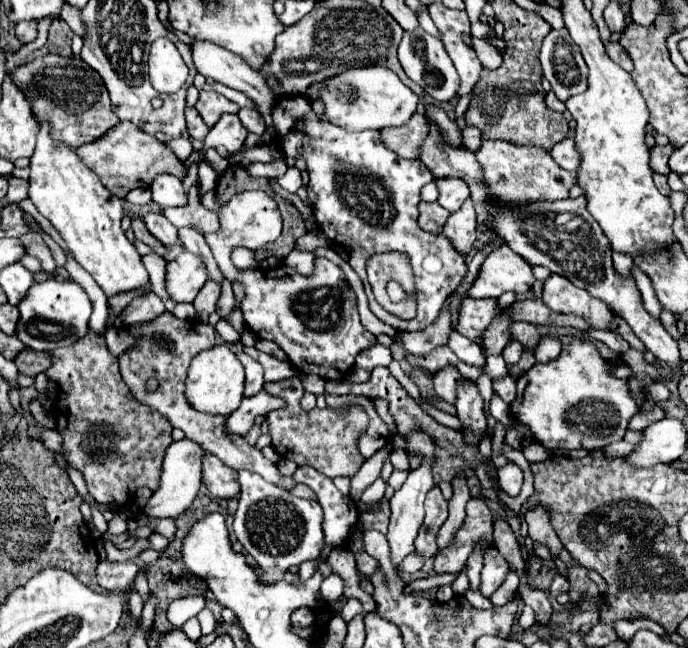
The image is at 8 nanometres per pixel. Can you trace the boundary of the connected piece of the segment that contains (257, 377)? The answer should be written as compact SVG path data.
M239 353L237 357L245 367L245 397L257 395L263 389L263 383L265 383L263 367L255 359L251 359L247 353Z

